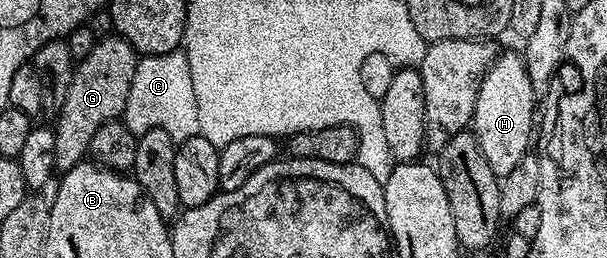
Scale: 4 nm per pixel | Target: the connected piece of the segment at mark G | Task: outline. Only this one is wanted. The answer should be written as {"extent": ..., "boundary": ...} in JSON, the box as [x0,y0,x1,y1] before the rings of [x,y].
{"extent":[52,36,139,171],"boundary":[[[109,36],[98,41],[92,52],[88,52],[86,59],[75,65],[72,84],[68,84],[68,96],[56,116],[55,122],[58,123],[53,123],[52,126],[56,136],[56,160],[59,171],[70,170],[77,162],[83,161],[89,155],[92,136],[96,136],[96,132],[100,132],[104,124],[121,119],[125,115],[128,92],[132,88],[132,76],[138,67],[139,57],[138,51],[132,48],[132,44],[117,36]]]}

